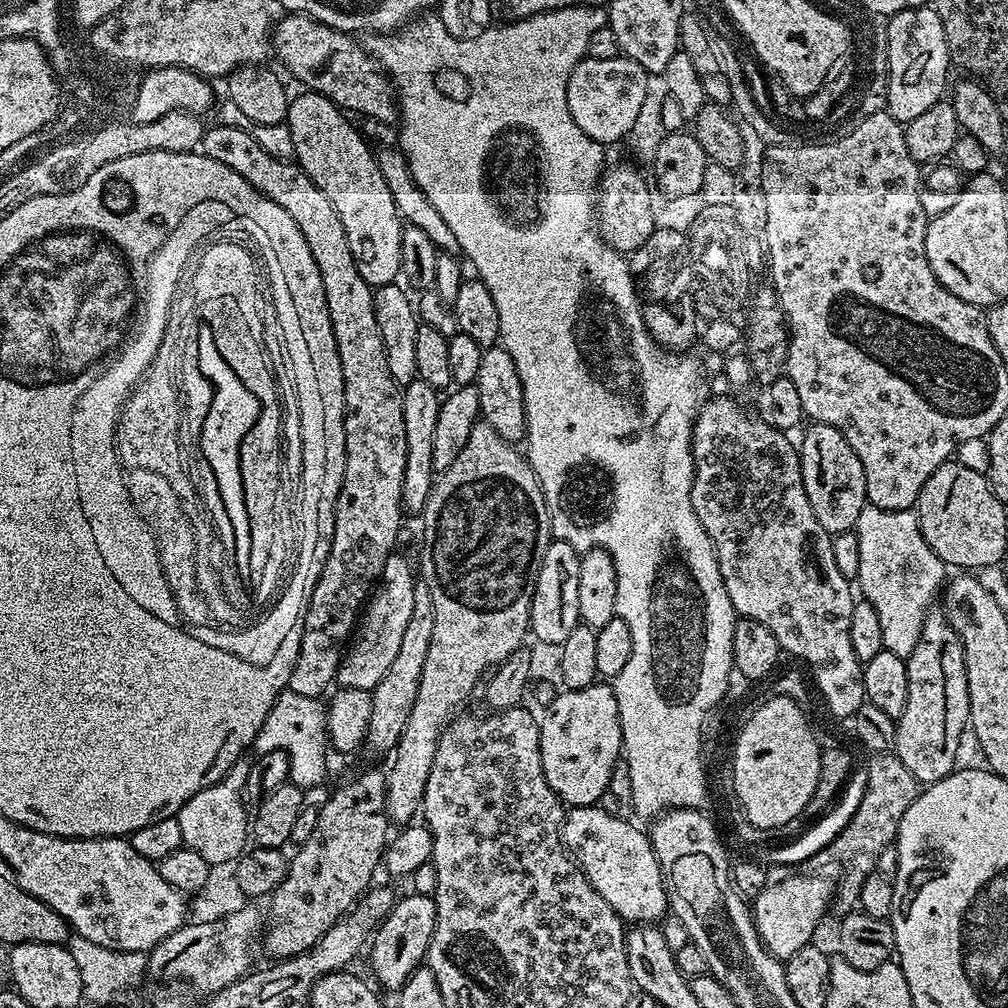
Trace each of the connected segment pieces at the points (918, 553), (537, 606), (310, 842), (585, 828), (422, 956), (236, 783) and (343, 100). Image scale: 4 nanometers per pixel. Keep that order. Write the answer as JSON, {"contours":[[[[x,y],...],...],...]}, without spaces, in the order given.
{"contours":[[[[866,506],[862,514],[858,514],[854,531],[858,538],[856,580],[859,595],[868,600],[870,606],[874,606],[875,612],[878,613],[878,622],[882,626],[884,651],[907,658],[918,645],[919,636],[923,633],[923,622],[933,607],[932,599],[935,598],[936,591],[938,596],[945,583],[946,565],[938,558],[938,554],[934,554],[934,550],[930,550],[926,538],[922,538],[920,520],[916,517],[915,511],[899,512]]],[[[553,539],[542,558],[538,578],[534,586],[534,598],[530,606],[530,632],[544,644],[559,646],[566,642],[566,637],[574,626],[580,623],[578,614],[578,566],[581,553],[570,542]]],[[[372,768],[352,776],[325,804],[319,805],[320,813],[314,834],[295,849],[286,878],[275,888],[270,897],[272,913],[266,916],[266,931],[262,944],[272,958],[297,956],[314,947],[325,934],[337,924],[341,916],[352,911],[357,900],[373,883],[376,867],[381,867],[384,849],[390,839],[390,821],[386,810],[386,776],[383,771]]],[[[572,806],[564,813],[564,825],[560,828],[560,838],[568,855],[576,865],[584,871],[585,878],[610,902],[610,906],[625,922],[652,924],[663,912],[669,911],[668,889],[664,887],[664,875],[660,869],[658,858],[652,849],[652,841],[647,831],[639,832],[632,820],[614,818],[614,814],[606,814],[599,806]]],[[[416,892],[413,896],[401,895],[397,899],[390,914],[386,914],[379,928],[372,933],[370,947],[366,952],[366,957],[372,963],[372,972],[376,975],[375,983],[381,989],[389,988],[392,994],[399,993],[400,987],[410,978],[410,974],[414,974],[414,970],[425,963],[430,938],[434,938],[435,925],[436,901],[431,895],[423,896]]],[[[241,758],[221,780],[214,782],[214,786],[198,790],[198,794],[194,794],[175,815],[178,826],[182,826],[184,847],[202,854],[210,865],[231,865],[246,851],[244,843],[250,840],[250,812],[244,809],[244,791],[251,769],[251,763]]],[[[295,14],[281,15],[281,20],[275,21],[271,29],[272,38],[271,51],[274,56],[284,63],[283,71],[293,76],[296,80],[304,83],[303,87],[310,92],[317,92],[326,98],[330,98],[338,107],[343,108],[345,113],[357,112],[360,116],[369,116],[372,120],[381,120],[384,124],[395,125],[398,120],[398,97],[396,89],[387,72],[377,64],[371,52],[363,43],[360,44],[355,35],[340,32],[337,28],[326,26],[309,16],[298,16]]]]}

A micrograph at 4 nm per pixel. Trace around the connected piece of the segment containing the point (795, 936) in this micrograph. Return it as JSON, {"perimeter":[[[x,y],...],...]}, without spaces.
{"perimeter":[[[788,876],[777,884],[776,881],[767,884],[751,901],[750,907],[752,921],[756,923],[760,940],[768,953],[783,962],[813,943],[812,935],[823,922],[824,915],[829,915],[833,899],[833,881],[824,876]]]}

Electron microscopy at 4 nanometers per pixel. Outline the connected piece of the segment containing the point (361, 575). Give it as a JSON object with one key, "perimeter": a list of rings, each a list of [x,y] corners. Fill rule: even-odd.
{"perimeter":[[[213,123],[205,127],[199,151],[222,162],[222,166],[230,166],[234,174],[242,174],[242,178],[246,178],[250,186],[257,188],[266,198],[278,202],[278,206],[282,206],[282,210],[286,210],[286,214],[294,218],[298,230],[302,230],[302,238],[306,238],[306,246],[310,246],[310,254],[314,254],[314,262],[318,262],[318,274],[322,274],[322,290],[326,290],[330,326],[334,330],[334,342],[345,379],[346,468],[334,510],[333,542],[317,578],[317,585],[308,599],[301,648],[298,650],[298,658],[294,662],[287,687],[287,691],[302,694],[305,698],[323,697],[336,684],[340,659],[349,647],[350,637],[357,627],[370,593],[377,587],[386,566],[386,558],[393,555],[395,548],[392,547],[395,546],[396,535],[400,532],[402,480],[406,478],[406,421],[402,414],[402,388],[394,382],[390,366],[386,366],[386,346],[382,346],[382,330],[378,330],[378,318],[374,314],[374,289],[366,282],[366,278],[362,278],[362,274],[358,274],[358,266],[354,266],[354,254],[350,254],[350,242],[346,238],[342,218],[338,218],[338,213],[334,210],[334,205],[326,199],[326,194],[322,194],[322,190],[318,190],[318,186],[310,182],[299,164],[291,159],[279,160],[271,157],[246,130]]]}

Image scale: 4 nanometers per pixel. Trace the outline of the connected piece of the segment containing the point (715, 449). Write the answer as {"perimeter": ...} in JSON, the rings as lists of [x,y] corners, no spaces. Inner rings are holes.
{"perimeter":[[[720,396],[717,400],[709,399],[704,407],[696,414],[696,422],[692,426],[692,460],[696,464],[696,473],[692,479],[692,505],[694,514],[698,514],[698,522],[702,522],[702,530],[710,534],[712,548],[718,558],[718,570],[722,570],[722,582],[726,594],[730,594],[730,602],[734,606],[737,617],[762,622],[774,638],[778,638],[781,649],[792,656],[797,656],[804,664],[812,667],[812,676],[816,679],[816,688],[824,699],[824,704],[837,716],[847,721],[858,710],[858,706],[866,703],[864,695],[864,669],[862,662],[854,654],[854,646],[850,646],[850,614],[854,603],[854,588],[844,577],[842,570],[838,570],[838,562],[834,558],[832,536],[818,526],[818,518],[814,518],[814,510],[810,510],[810,498],[806,498],[806,486],[802,482],[802,466],[800,453],[795,443],[791,444],[783,431],[772,428],[760,417],[748,413],[736,400],[728,396]]]}

